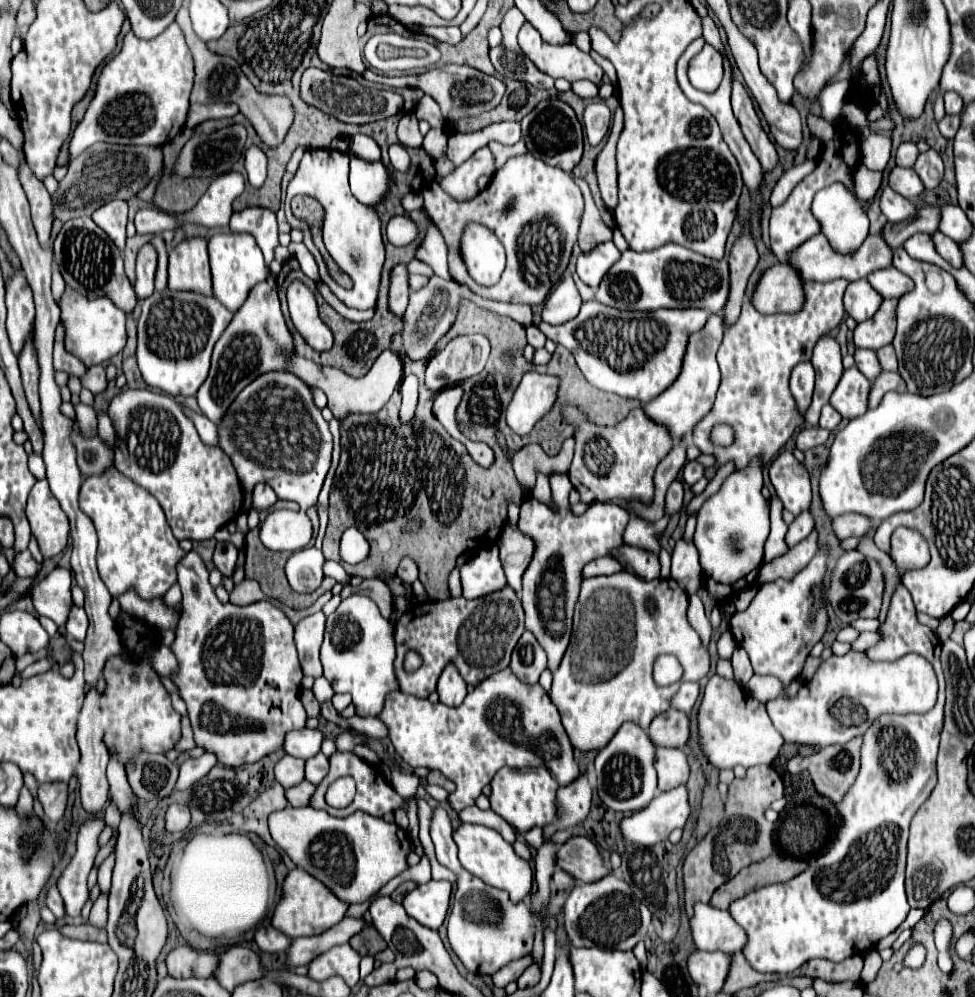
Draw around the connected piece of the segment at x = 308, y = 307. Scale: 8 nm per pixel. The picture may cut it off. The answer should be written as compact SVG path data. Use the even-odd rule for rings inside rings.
M298 281L292 283L288 287L288 305L292 323L304 341L316 351L328 351L334 343L334 335L330 327L322 323L312 291Z

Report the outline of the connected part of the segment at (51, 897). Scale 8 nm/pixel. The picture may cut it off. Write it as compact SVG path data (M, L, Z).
M52 885L50 889L48 889L48 897L46 897L46 907L56 915L56 919L58 921L62 921L62 919L66 919L66 911L64 911L64 903L62 903L62 897L60 897L60 893L58 893L58 889Z

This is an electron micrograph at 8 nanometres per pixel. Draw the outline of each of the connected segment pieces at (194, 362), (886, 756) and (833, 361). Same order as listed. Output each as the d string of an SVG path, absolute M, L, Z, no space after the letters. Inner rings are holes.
M162 291L152 293L142 301L138 319L138 367L150 387L162 389L168 395L190 397L196 395L210 369L212 347L224 333L234 313L230 313L218 299L196 293Z
M902 585L896 589L892 597L888 619L880 625L880 631L884 633L884 637L876 647L866 651L868 657L880 661L880 659L898 659L906 653L922 655L934 665L940 683L938 703L934 705L932 711L924 715L880 717L864 735L860 775L846 793L846 797L836 805L844 819L844 825L838 829L832 847L822 857L814 859L810 867L800 875L796 875L794 879L778 885L766 885L730 905L732 917L748 933L744 955L750 961L750 965L760 973L792 973L800 965L816 957L824 957L830 961L844 961L846 957L858 955L874 947L882 937L898 929L898 925L906 919L910 911L904 893L908 831L912 817L936 787L936 753L938 753L940 733L944 727L946 685L944 685L944 673L940 669L940 639L926 625L918 623L912 597Z
M824 335L814 347L812 365L816 369L816 389L814 389L812 405L806 411L806 421L812 427L818 427L820 409L828 403L828 399L830 399L832 391L836 389L836 383L840 381L840 375L844 371L840 345L832 337Z

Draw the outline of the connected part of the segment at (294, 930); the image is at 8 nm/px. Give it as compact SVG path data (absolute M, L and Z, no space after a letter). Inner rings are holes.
M292 869L288 873L288 877L284 879L282 889L284 889L284 895L282 895L282 901L274 909L272 925L292 939L320 935L346 917L348 903L336 899L336 895L332 891L328 891L328 887L324 887L324 883L320 883L318 879L312 879L312 875L308 875L304 869Z

